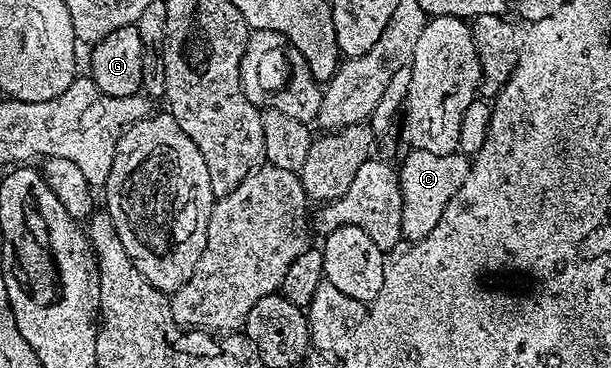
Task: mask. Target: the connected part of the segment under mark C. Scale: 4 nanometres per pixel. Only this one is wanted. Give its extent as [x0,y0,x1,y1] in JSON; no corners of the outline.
[397,149,471,243]

